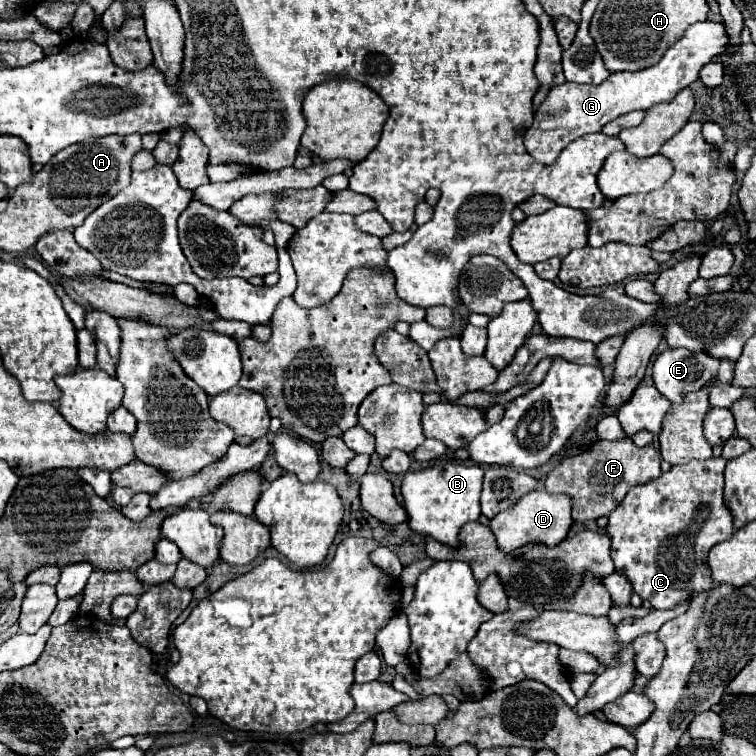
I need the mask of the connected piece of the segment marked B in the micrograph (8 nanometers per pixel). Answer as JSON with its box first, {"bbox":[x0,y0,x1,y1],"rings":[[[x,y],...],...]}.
{"bbox":[401,459,483,547],"rings":[[[439,459],[431,467],[425,467],[421,471],[409,471],[403,477],[401,485],[403,507],[409,513],[409,527],[417,533],[437,539],[443,545],[457,547],[459,529],[469,521],[477,521],[481,515],[481,483],[483,467],[475,463],[461,463],[455,459]]]}

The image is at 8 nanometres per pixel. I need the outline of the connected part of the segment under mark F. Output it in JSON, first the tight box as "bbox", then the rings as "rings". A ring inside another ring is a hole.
{"bbox":[545,437,661,523],"rings":[[[631,437],[623,441],[597,441],[585,453],[567,457],[545,479],[547,493],[569,495],[573,501],[573,521],[585,523],[609,515],[631,487],[643,485],[661,475],[661,455],[653,445],[637,447]]]}

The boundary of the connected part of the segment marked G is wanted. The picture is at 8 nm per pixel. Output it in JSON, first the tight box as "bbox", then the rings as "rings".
{"bbox":[525,21,729,165],"rings":[[[701,21],[691,25],[685,35],[665,51],[661,61],[653,67],[641,69],[641,71],[621,71],[611,73],[607,81],[601,85],[579,85],[579,83],[563,83],[555,85],[547,99],[537,107],[535,121],[531,129],[525,133],[525,147],[529,155],[541,163],[541,165],[553,165],[559,157],[559,153],[575,139],[599,133],[603,125],[609,121],[637,111],[637,109],[649,109],[659,103],[671,101],[681,89],[689,87],[693,81],[699,79],[699,69],[707,65],[713,57],[721,55],[725,47],[729,45],[729,37],[723,23],[715,21]]]}

